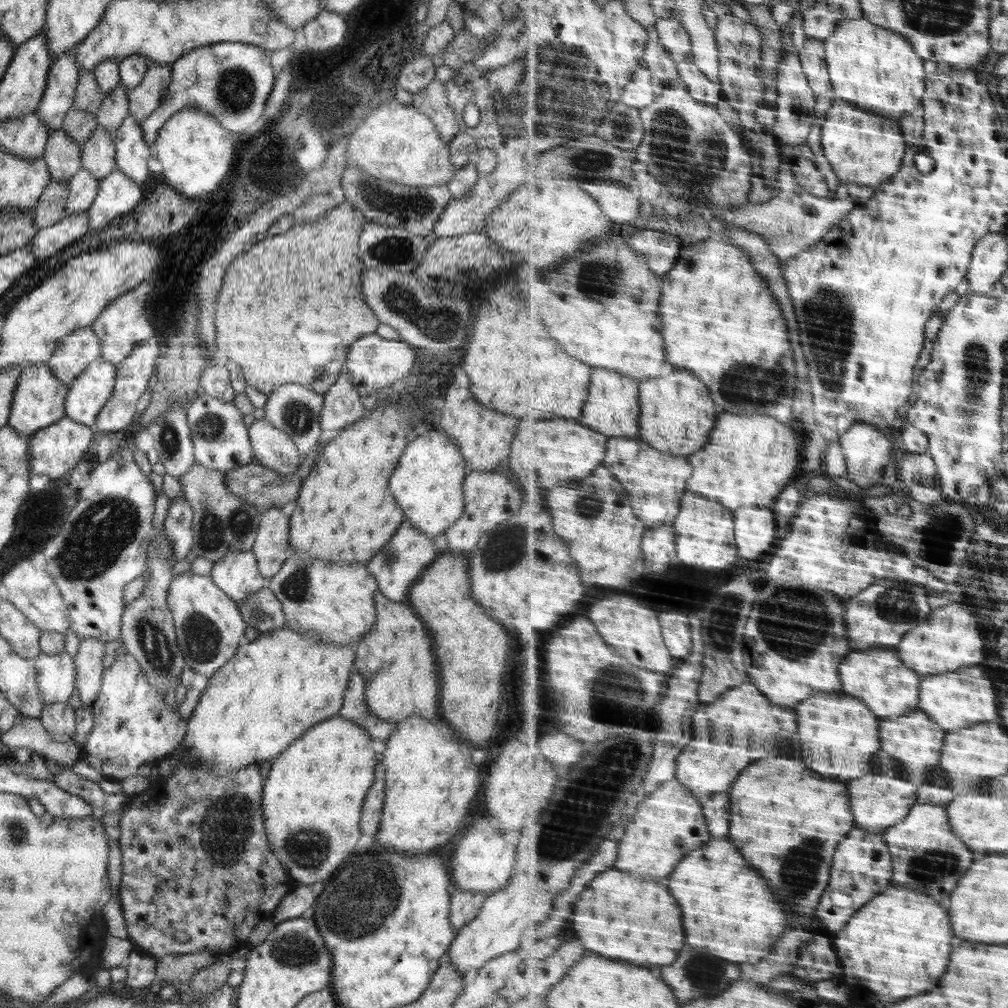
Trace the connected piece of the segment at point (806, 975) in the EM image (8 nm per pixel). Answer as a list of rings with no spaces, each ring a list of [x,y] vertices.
[[[826,936],[818,938],[812,948],[802,952],[800,968],[802,970],[796,970],[798,976],[802,976],[808,982],[840,978],[846,974],[846,970],[842,968],[840,956],[836,954],[830,938],[826,938]]]

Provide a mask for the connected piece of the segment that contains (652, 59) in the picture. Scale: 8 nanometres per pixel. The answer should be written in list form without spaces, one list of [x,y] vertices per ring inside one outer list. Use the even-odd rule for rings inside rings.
[[[655,26],[649,28],[649,33],[651,37],[646,47],[645,62],[652,69],[656,86],[664,88],[666,84],[670,84],[670,80],[682,77],[678,68],[679,64],[674,60],[670,49],[660,41],[660,33]]]

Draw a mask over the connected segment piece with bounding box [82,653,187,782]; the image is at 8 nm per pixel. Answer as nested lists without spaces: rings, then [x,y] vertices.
[[[132,654],[117,655],[115,662],[105,668],[102,686],[95,704],[94,727],[84,751],[85,762],[104,778],[122,781],[135,775],[140,766],[168,756],[183,742],[187,723],[164,700],[164,692],[148,684],[138,661]]]

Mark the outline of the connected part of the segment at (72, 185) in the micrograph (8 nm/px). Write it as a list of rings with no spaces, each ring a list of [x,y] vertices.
[[[80,168],[68,181],[66,214],[86,212],[94,202],[100,188],[100,179],[87,168]]]

